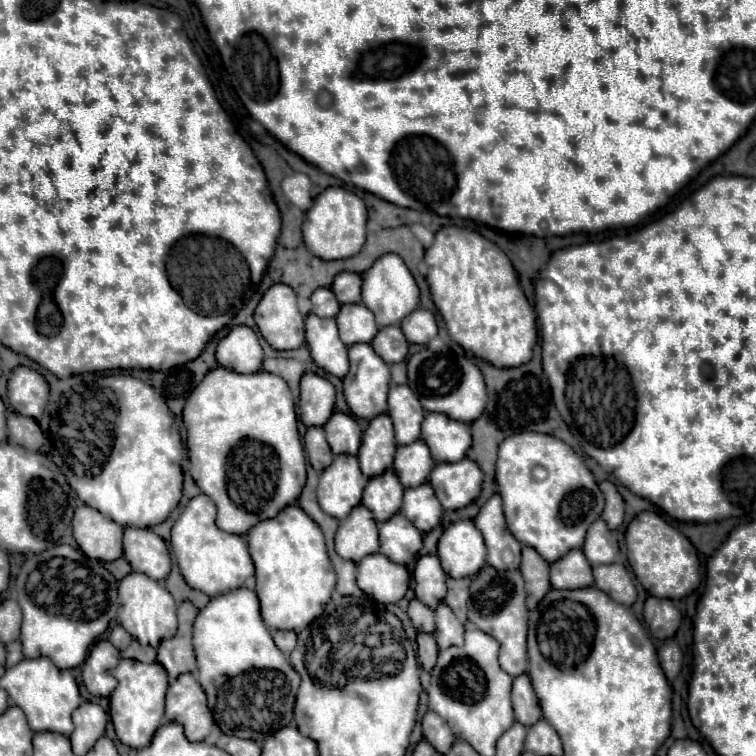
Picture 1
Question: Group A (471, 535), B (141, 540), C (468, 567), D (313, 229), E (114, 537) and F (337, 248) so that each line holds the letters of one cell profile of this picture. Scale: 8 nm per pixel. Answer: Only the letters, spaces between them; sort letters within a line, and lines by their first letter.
A C
B
D F
E

